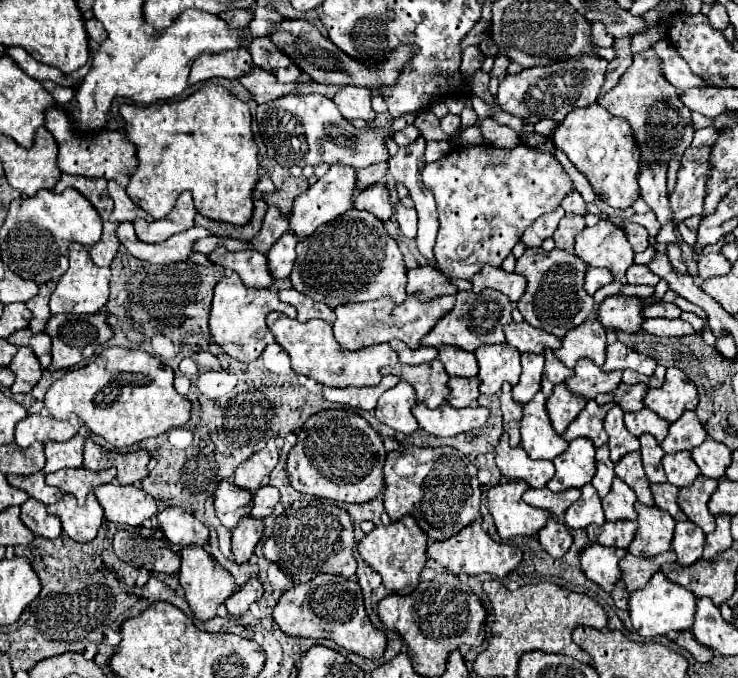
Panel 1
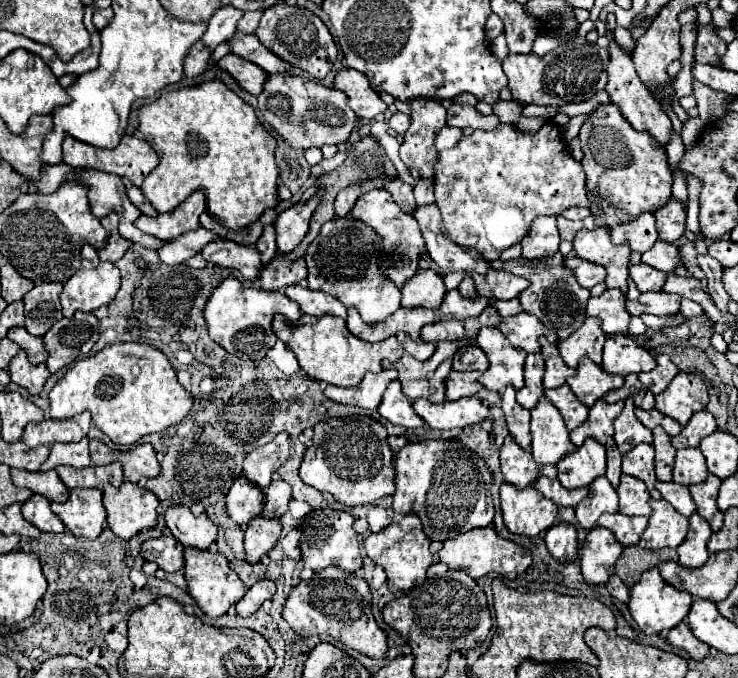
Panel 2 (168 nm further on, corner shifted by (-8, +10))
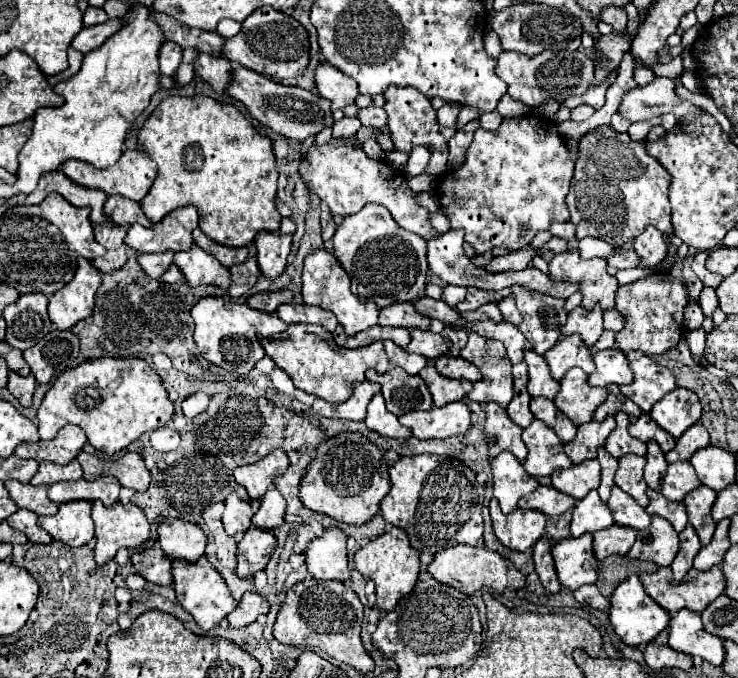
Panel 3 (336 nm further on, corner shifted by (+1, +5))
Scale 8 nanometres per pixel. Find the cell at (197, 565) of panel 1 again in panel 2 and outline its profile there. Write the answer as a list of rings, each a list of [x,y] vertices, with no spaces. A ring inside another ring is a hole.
[[[186,548],[184,550],[184,578],[188,582],[188,592],[196,600],[196,604],[210,616],[218,618],[228,612],[232,604],[236,604],[244,594],[246,586],[242,580],[236,576],[236,572],[228,566],[228,560],[220,552],[210,552],[210,550],[194,550]]]

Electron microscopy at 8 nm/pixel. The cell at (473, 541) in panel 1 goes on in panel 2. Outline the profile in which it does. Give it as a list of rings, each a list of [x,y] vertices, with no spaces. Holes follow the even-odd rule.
[[[478,528],[476,532],[466,532],[466,534],[460,534],[460,536],[454,536],[452,540],[446,540],[442,550],[438,552],[438,558],[440,562],[444,562],[450,570],[464,570],[468,576],[472,576],[474,580],[490,574],[490,572],[496,572],[504,578],[510,578],[514,580],[520,572],[526,572],[532,558],[530,558],[530,552],[510,540],[504,540],[500,538],[494,528]]]

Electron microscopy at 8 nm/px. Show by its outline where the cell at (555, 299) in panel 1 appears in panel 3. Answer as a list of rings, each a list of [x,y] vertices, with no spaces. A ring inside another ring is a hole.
[[[521,285],[513,287],[511,297],[505,297],[503,301],[499,301],[499,309],[505,321],[517,325],[519,329],[523,329],[523,335],[531,341],[533,351],[535,353],[547,353],[559,339],[559,327],[563,327],[563,321],[567,321],[567,309],[565,309],[565,299],[557,299],[557,297],[549,297],[549,295],[541,295],[541,293],[531,293],[529,289],[523,289]]]

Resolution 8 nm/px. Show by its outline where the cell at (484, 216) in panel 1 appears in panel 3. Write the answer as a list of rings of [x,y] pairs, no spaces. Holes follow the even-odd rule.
[[[521,115],[513,119],[503,119],[497,131],[477,129],[473,143],[467,149],[465,163],[453,171],[443,173],[435,181],[441,211],[449,219],[451,229],[465,231],[465,243],[469,243],[475,249],[475,253],[485,253],[495,247],[505,247],[509,251],[521,249],[529,245],[539,231],[549,229],[553,221],[569,221],[565,195],[569,193],[575,159],[577,153],[571,153],[565,147],[565,141],[557,131],[557,125],[539,115]],[[449,187],[453,189],[451,191],[453,195],[449,195],[453,199],[447,199],[449,203],[445,203],[443,197]]]

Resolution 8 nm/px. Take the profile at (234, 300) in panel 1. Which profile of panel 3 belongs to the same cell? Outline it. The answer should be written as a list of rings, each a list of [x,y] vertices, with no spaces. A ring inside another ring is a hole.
[[[203,297],[197,301],[197,305],[191,309],[191,317],[195,321],[195,333],[193,339],[197,343],[197,349],[201,355],[223,367],[225,371],[245,375],[249,373],[255,363],[265,355],[265,349],[257,341],[257,335],[277,335],[287,329],[285,321],[279,321],[277,313],[259,313],[257,309],[251,309],[247,303],[235,303],[225,301],[221,297]]]

